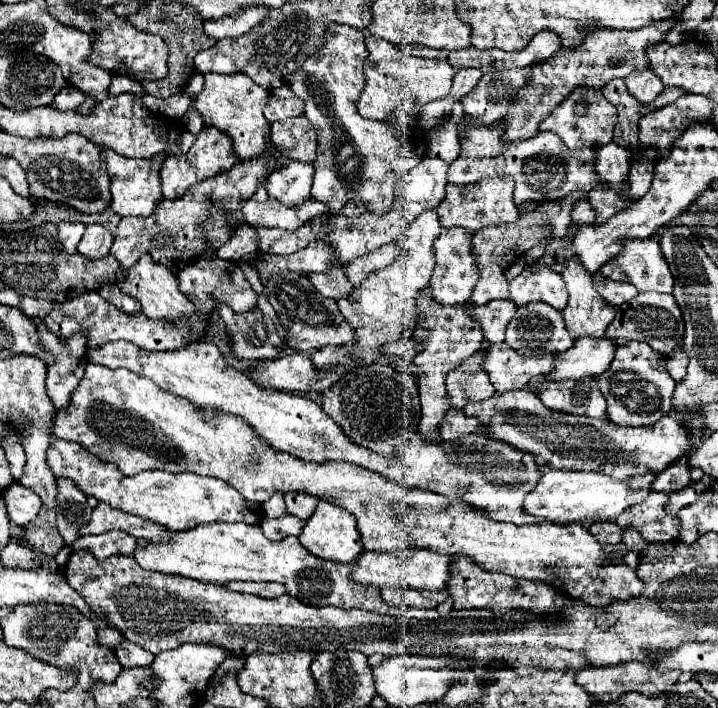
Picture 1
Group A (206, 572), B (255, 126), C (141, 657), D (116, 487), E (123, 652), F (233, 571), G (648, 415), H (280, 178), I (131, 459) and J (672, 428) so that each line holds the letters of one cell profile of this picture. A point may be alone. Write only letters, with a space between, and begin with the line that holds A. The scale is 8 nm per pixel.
A F
B
C E
D
G
H
I
J

